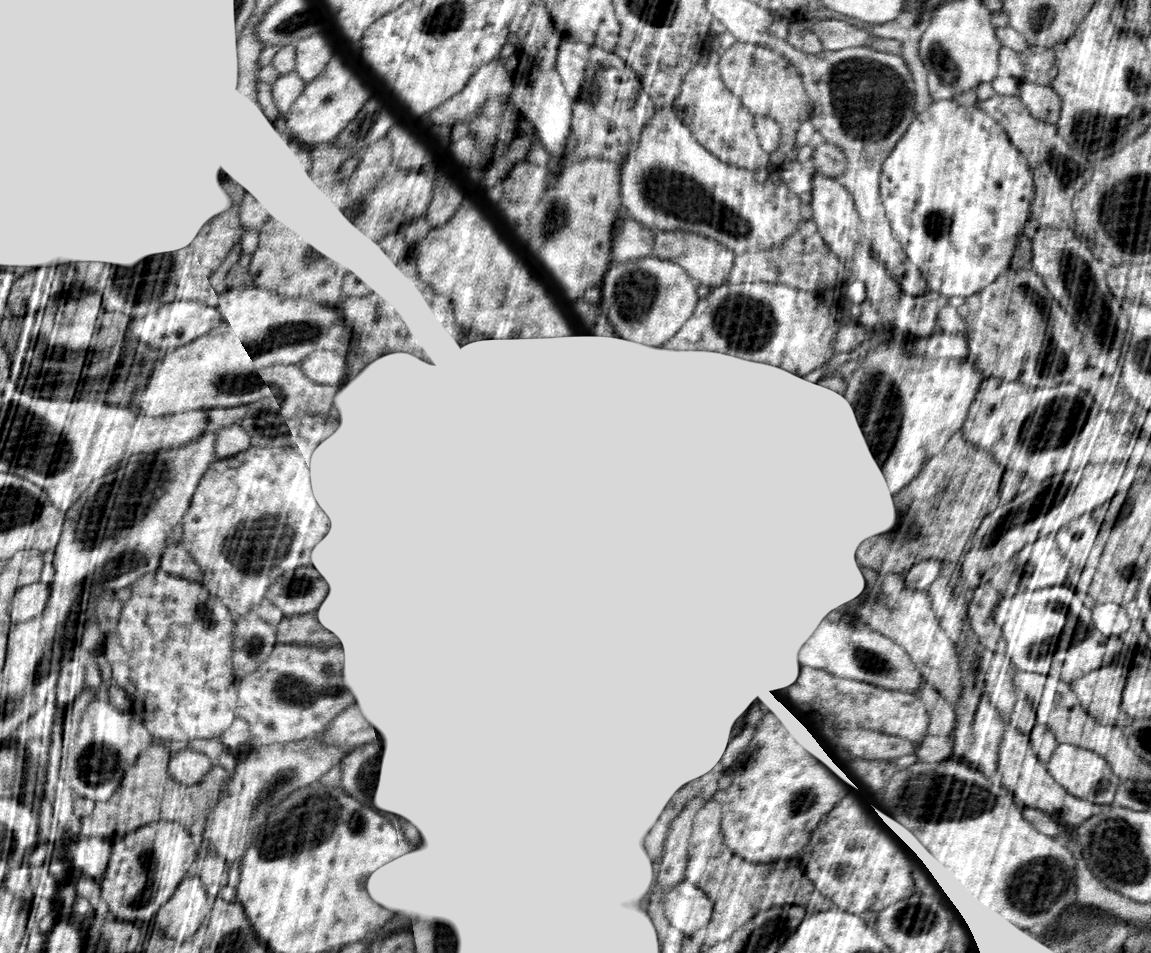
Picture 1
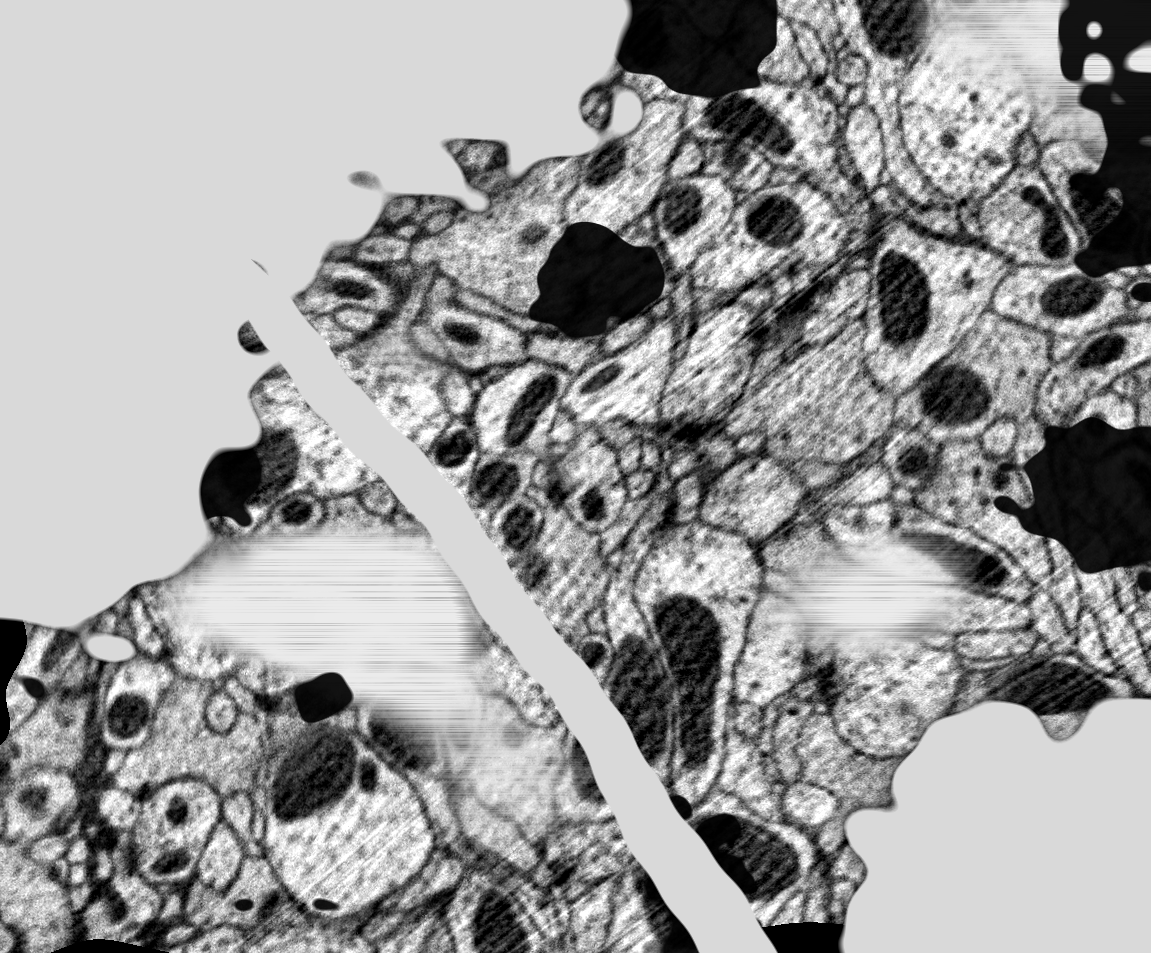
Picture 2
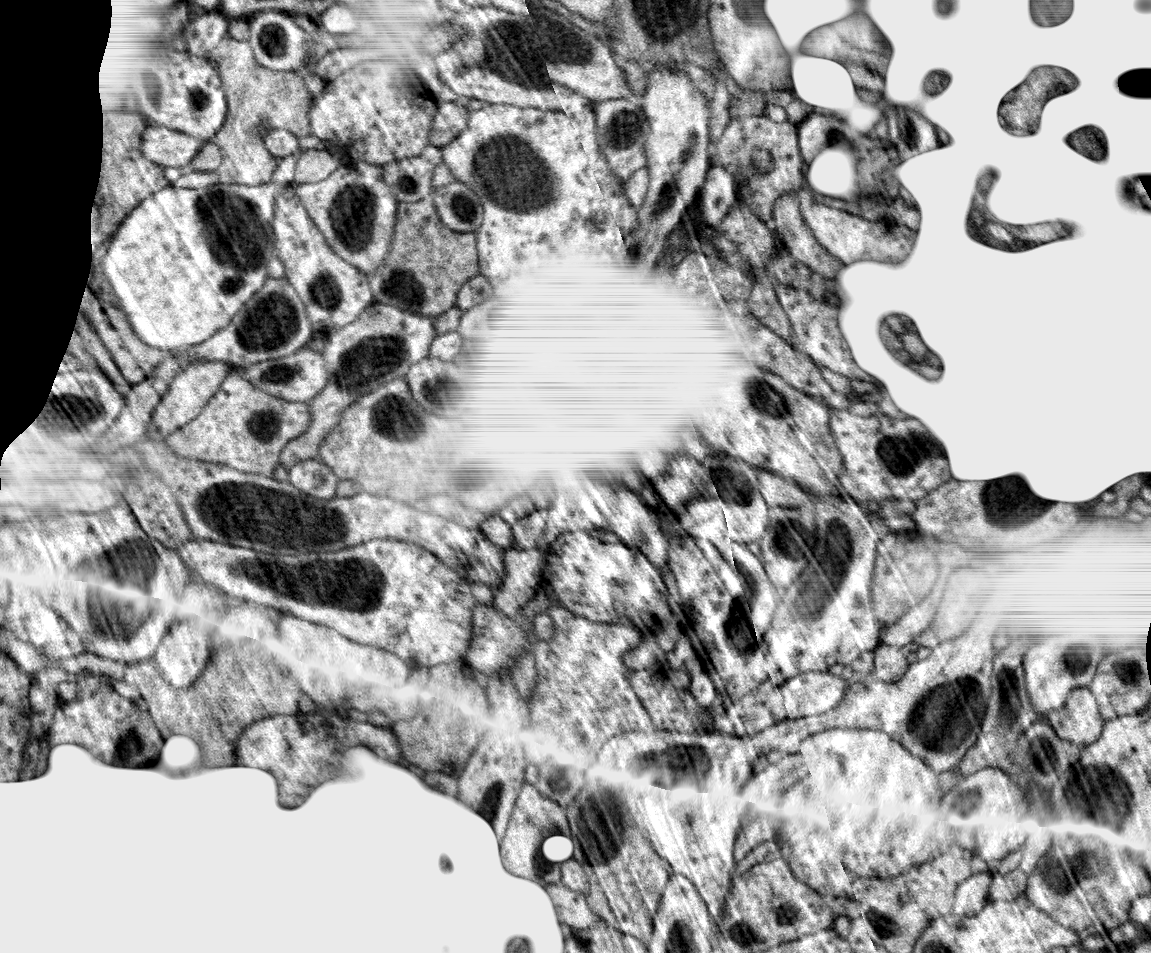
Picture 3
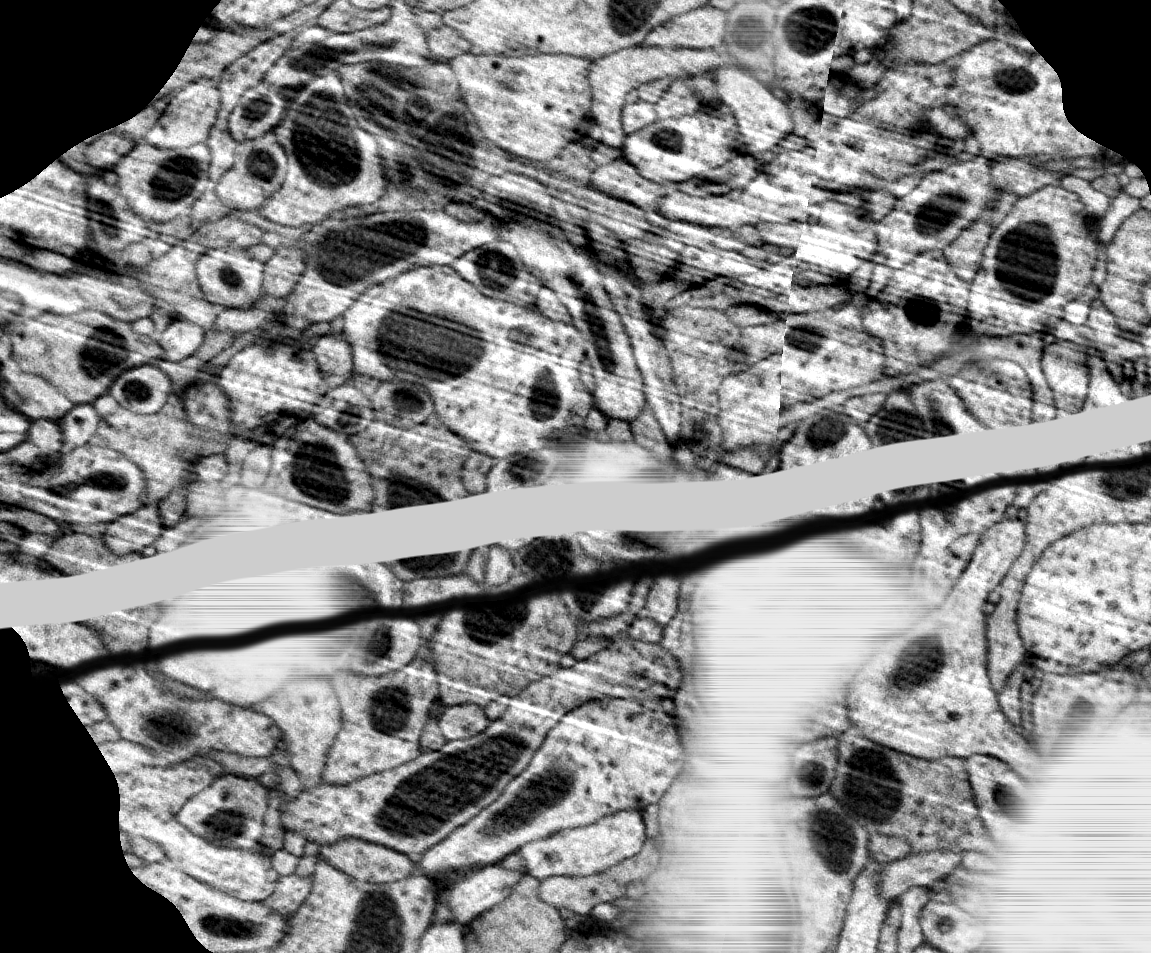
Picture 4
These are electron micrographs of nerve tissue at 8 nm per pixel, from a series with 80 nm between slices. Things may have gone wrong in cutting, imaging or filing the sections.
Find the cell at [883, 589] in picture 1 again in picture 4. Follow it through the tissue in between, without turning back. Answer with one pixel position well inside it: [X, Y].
[826, 847]

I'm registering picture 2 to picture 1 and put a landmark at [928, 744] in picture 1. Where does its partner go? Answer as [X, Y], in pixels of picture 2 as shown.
[1038, 642]

